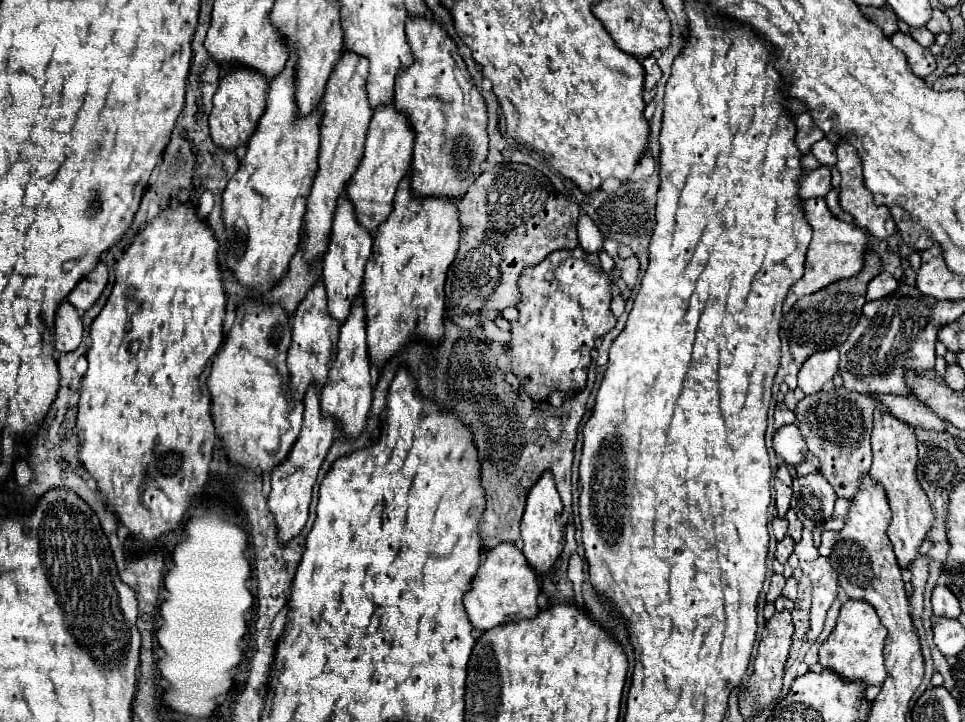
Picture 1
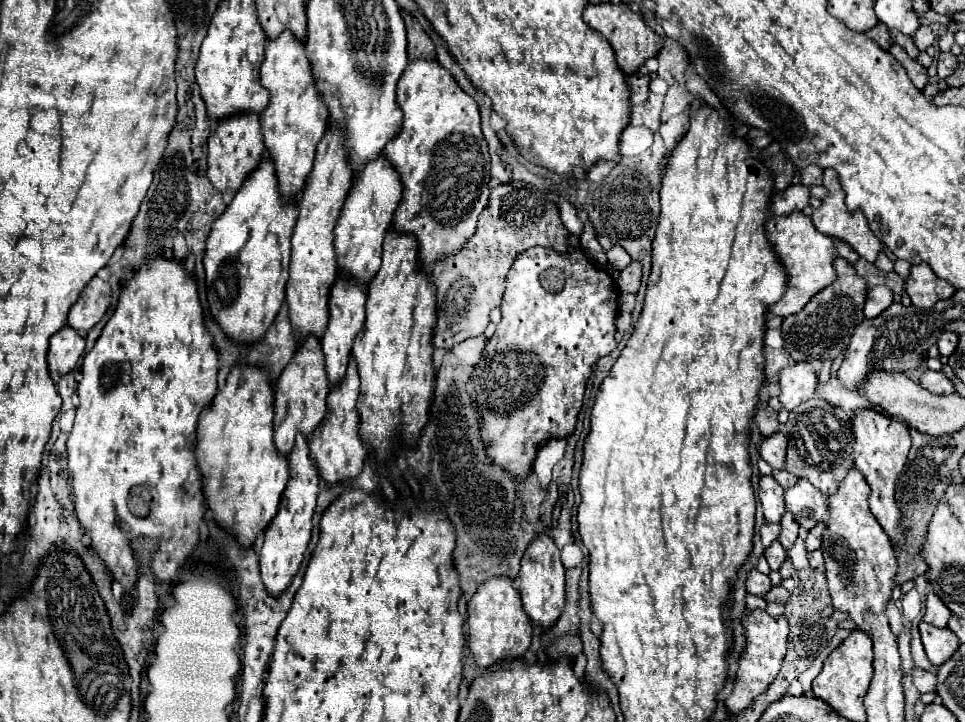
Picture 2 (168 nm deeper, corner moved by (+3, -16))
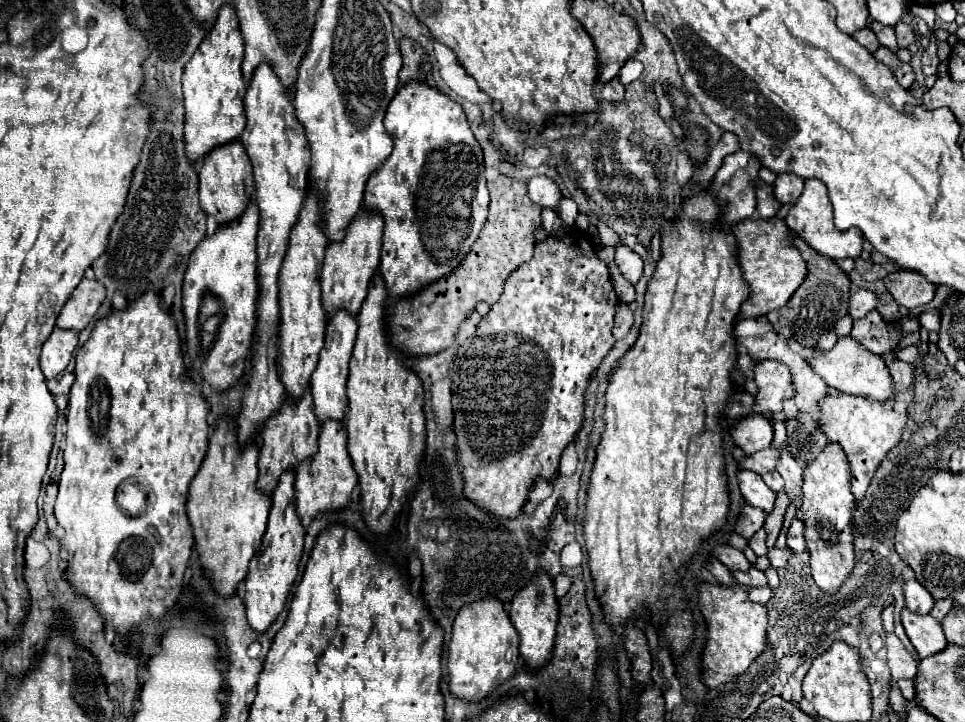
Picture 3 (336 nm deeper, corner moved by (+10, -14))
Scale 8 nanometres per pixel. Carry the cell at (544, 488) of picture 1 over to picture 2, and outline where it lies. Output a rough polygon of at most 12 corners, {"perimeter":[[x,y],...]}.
{"perimeter":[[549,536],[523,556],[519,594],[535,626],[565,608],[565,568]]}

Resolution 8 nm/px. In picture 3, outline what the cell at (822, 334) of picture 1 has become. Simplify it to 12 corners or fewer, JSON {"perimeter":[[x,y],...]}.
{"perimeter":[[794,242],[808,278],[768,314],[784,340],[814,348],[848,314],[850,278]]}

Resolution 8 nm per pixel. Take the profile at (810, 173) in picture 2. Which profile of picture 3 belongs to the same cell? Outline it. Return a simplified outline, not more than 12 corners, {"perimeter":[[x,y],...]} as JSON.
{"perimeter":[[780,174],[774,194],[782,204],[796,202],[804,190],[804,178]]}

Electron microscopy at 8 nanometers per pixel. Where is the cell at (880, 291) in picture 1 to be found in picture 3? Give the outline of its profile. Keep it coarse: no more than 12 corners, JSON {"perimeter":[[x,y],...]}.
{"perimeter":[[856,290],[850,298],[850,316],[864,318],[876,308],[872,290]]}

